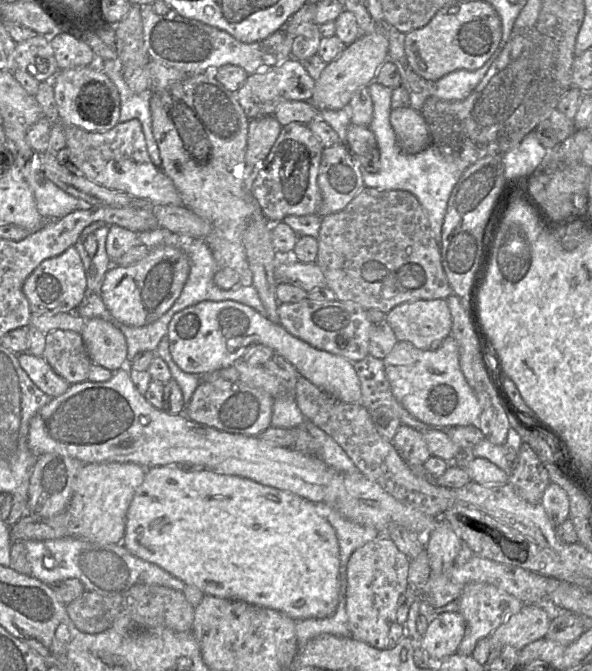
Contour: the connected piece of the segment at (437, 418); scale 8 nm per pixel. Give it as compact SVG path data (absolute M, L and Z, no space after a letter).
M449 335L435 351L421 350L410 342L398 341L383 359L384 371L396 400L417 420L440 429L455 426L477 425L481 408L476 395L467 383L459 364L459 348Z

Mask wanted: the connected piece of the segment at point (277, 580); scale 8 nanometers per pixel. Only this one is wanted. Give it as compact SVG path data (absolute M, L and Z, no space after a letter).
M178 464L148 469L127 510L122 545L136 557L159 566L186 585L192 585L200 589L205 595L270 608L284 613L293 620L330 617L335 613L339 604L340 558L339 544L334 528L316 512L314 503L291 492L265 486L250 479L219 474L203 467Z

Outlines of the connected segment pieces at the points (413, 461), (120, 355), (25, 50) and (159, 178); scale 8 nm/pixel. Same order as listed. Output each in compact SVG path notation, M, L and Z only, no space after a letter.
M405 424L397 429L392 444L409 466L423 466L431 456L422 433Z
M101 318L88 319L81 334L93 364L112 372L128 365L126 338L112 323Z
M41 34L16 44L15 66L39 82L51 81L59 72L51 42Z
M139 120L119 122L106 132L88 132L73 125L64 128L69 161L90 181L155 204L182 205L173 181L152 163Z

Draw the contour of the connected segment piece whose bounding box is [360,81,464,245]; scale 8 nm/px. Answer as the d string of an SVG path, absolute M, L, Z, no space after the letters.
M372 81L367 87L373 103L373 116L368 128L373 132L376 139L376 148L380 153L380 170L377 173L370 173L361 167L364 185L377 190L403 190L413 194L422 205L428 217L433 236L440 245L448 200L464 171L461 171L456 164L447 160L433 143L419 153L404 153L396 142L395 133L390 124L393 89L375 81Z

